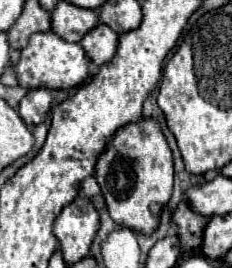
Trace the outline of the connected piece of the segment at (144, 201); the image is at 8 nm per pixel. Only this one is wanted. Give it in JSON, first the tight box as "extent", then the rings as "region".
{"extent":[95,118,173,232],"region":[[[141,118],[139,122],[131,122],[121,126],[107,142],[107,148],[101,152],[101,156],[97,158],[95,164],[95,180],[101,186],[107,210],[111,214],[111,218],[121,224],[127,226],[131,230],[139,230],[139,232],[153,232],[159,224],[159,216],[163,206],[169,202],[171,192],[173,192],[173,156],[171,156],[171,148],[163,136],[161,124],[157,118]]]}

